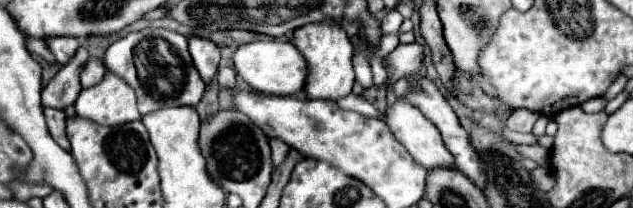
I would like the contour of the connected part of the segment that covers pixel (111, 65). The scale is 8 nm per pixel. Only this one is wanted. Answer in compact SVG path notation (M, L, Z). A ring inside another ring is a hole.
M142 29L128 33L106 49L104 65L108 71L116 71L116 75L124 77L124 81L136 91L138 111L142 115L164 107L196 107L206 91L206 83L188 53L186 37L168 29Z

